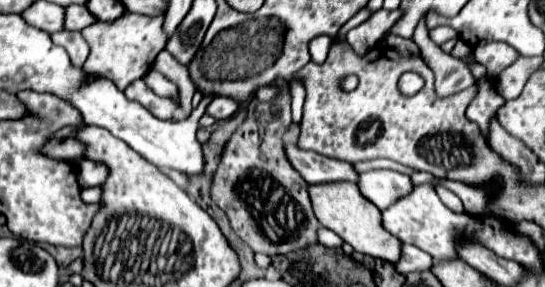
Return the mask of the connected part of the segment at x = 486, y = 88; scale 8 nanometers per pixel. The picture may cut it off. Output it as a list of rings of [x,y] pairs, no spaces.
[[[483,77],[483,79],[477,79],[475,81],[477,85],[477,95],[473,97],[473,101],[469,103],[467,107],[467,119],[477,123],[483,131],[483,135],[487,137],[487,127],[489,127],[489,121],[491,117],[497,113],[497,109],[505,103],[505,99],[495,91],[495,81],[489,79],[489,77]]]

